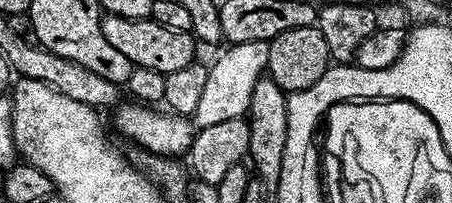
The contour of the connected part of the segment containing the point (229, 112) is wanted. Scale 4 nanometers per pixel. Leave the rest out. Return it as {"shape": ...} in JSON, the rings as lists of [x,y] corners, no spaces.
{"shape":[[[245,42],[244,44],[230,44],[225,48],[226,51],[219,56],[215,62],[209,63],[210,71],[208,72],[208,81],[204,83],[204,92],[200,95],[200,104],[196,107],[196,112],[192,115],[192,121],[189,117],[176,114],[173,112],[165,112],[161,114],[161,109],[151,108],[146,104],[135,104],[133,101],[126,100],[121,103],[113,111],[114,126],[126,138],[131,138],[135,143],[135,147],[147,150],[153,154],[168,154],[171,156],[182,156],[187,153],[192,144],[196,133],[196,127],[201,128],[208,124],[220,124],[224,120],[232,120],[233,118],[241,118],[249,111],[250,101],[252,100],[252,88],[256,88],[256,84],[267,73],[266,65],[268,64],[268,42]]]}

